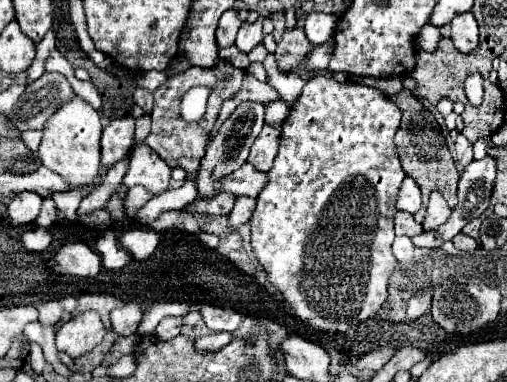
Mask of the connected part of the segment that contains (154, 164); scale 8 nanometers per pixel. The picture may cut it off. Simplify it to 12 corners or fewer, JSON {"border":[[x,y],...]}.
{"border":[[136,142],[124,176],[154,196],[170,186],[170,166]]}

